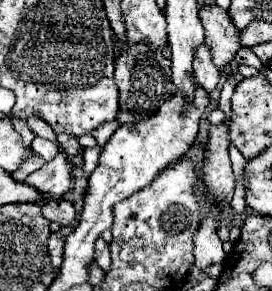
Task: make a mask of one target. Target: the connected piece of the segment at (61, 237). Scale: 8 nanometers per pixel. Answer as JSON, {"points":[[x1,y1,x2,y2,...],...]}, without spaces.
{"points":[[63,226,57,232,51,232,51,236,49,236,49,256,51,256,51,264,53,264,55,270,59,270,59,266,61,266,61,260,63,260,63,244,65,244,65,238,71,232,73,232,71,226]]}

